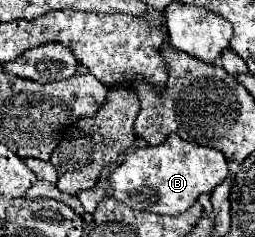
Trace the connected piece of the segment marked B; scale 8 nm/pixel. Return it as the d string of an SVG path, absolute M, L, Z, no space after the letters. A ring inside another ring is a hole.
M171 134L171 138L159 146L145 146L127 154L125 162L109 176L109 184L113 188L113 196L133 210L181 214L193 206L201 194L211 194L227 174L227 158L219 150L191 144L181 140L177 134Z

